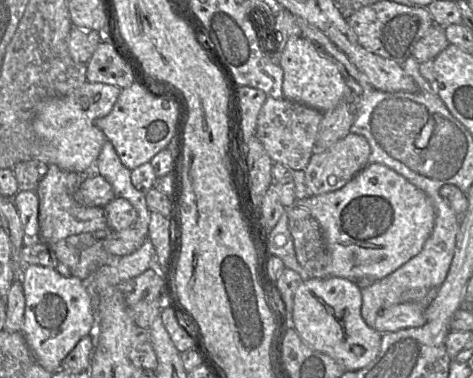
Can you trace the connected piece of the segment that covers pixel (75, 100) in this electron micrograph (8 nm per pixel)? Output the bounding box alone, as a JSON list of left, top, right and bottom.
[31,82,121,173]

